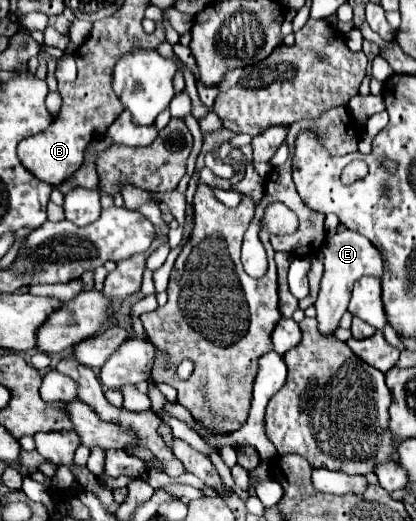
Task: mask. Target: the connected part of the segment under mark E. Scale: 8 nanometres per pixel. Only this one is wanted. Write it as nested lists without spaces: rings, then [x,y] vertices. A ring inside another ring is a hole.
[[[342,230],[342,232],[336,232],[332,238],[326,238],[326,242],[322,244],[322,254],[324,254],[324,276],[322,276],[320,294],[318,294],[318,300],[314,306],[318,310],[316,320],[318,320],[320,332],[330,334],[338,328],[338,322],[340,322],[342,314],[346,312],[352,284],[362,276],[380,278],[384,268],[382,268],[380,252],[372,246],[372,242],[350,230]]]

